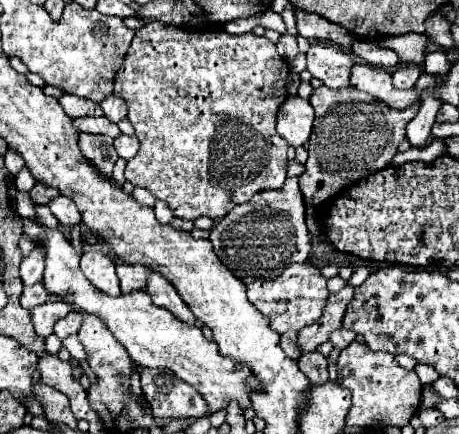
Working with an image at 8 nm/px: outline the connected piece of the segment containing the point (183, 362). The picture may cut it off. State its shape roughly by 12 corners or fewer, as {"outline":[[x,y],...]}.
{"outline":[[60,230],[48,248],[44,288],[108,324],[136,366],[168,368],[206,402],[252,406],[246,364],[144,290],[112,298],[80,270]]}

